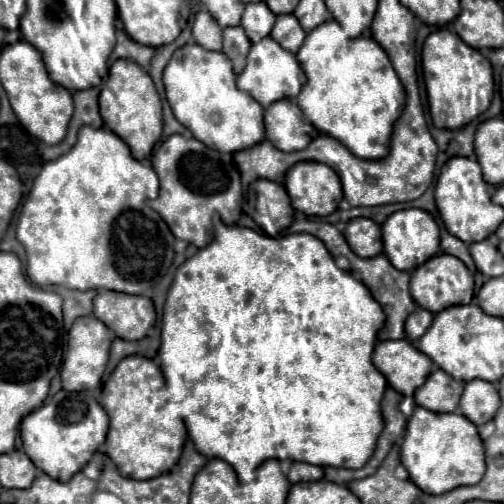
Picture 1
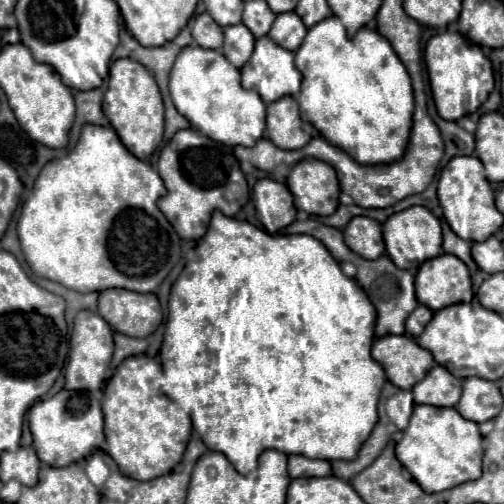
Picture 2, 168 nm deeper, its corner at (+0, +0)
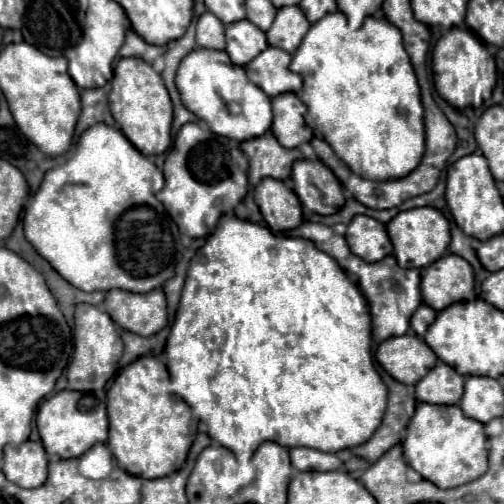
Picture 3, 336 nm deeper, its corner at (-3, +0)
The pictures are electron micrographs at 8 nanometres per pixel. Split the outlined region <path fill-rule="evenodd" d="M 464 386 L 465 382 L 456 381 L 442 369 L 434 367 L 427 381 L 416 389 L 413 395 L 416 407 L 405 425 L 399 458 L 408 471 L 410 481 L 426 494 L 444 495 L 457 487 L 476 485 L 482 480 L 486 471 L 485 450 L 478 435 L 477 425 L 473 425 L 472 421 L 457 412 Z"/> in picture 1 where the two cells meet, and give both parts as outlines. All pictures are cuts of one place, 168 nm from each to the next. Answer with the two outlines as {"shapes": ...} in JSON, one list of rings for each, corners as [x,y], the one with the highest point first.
{"shapes":[[[[434,367],[427,381],[416,389],[413,399],[417,406],[435,413],[457,412],[465,382],[456,381],[448,373]]],[[[415,407],[407,420],[400,462],[406,467],[410,481],[430,495],[444,495],[457,487],[476,485],[486,471],[484,445],[477,425],[459,412],[435,413],[424,407]]]]}

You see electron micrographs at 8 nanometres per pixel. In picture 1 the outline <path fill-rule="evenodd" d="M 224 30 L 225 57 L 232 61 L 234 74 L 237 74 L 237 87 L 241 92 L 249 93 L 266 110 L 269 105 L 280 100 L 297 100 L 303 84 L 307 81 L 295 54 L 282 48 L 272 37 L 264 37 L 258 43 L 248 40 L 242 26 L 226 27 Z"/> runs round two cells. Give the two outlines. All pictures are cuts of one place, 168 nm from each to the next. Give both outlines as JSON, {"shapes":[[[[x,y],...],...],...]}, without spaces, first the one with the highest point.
{"shapes":[[[[242,26],[226,27],[223,30],[224,49],[221,51],[232,61],[234,74],[240,74],[247,64],[247,55],[253,43],[248,40]]],[[[270,36],[252,44],[247,55],[247,64],[244,70],[237,74],[238,89],[249,93],[249,96],[258,101],[264,110],[276,101],[287,99],[296,101],[306,81],[304,70],[301,69],[295,54],[282,48]]]]}

